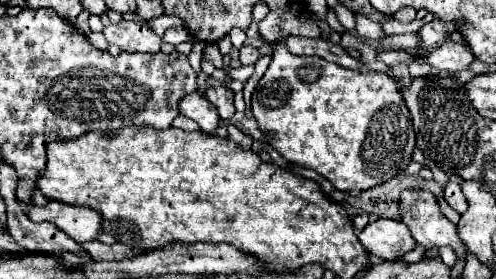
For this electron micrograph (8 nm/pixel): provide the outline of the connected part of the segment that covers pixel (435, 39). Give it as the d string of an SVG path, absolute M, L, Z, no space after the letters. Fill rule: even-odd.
M433 20L433 22L425 24L419 30L419 48L423 48L423 50L435 48L437 44L441 44L447 38L447 30L449 30L449 24L443 20Z

